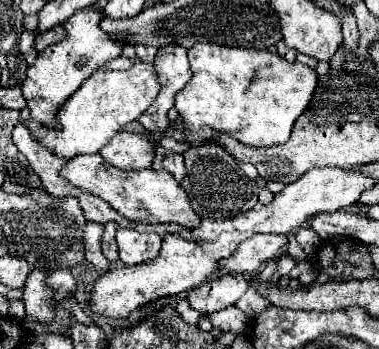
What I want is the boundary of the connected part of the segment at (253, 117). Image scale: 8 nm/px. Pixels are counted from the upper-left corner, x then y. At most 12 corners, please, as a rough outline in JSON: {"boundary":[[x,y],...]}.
{"boundary":[[196,44],[176,94],[188,142],[288,140],[318,74]]}

